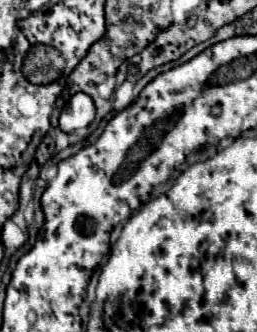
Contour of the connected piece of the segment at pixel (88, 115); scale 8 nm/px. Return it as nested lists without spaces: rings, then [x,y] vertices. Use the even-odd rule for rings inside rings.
[[[77,92],[69,98],[69,104],[61,110],[59,126],[63,132],[75,132],[79,128],[87,128],[95,118],[95,104],[89,94]]]

